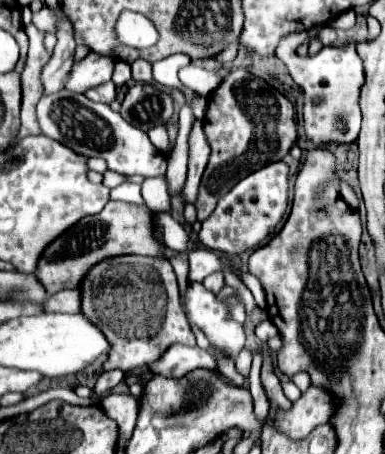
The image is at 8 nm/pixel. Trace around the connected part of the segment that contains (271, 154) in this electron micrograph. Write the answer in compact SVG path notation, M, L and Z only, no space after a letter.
M233 69L231 75L211 93L211 103L209 103L207 115L203 119L203 131L205 131L207 143L211 147L211 157L209 157L209 163L207 163L203 179L201 179L199 197L195 201L197 221L205 221L211 215L211 211L215 209L217 199L221 199L235 183L239 183L239 179L265 167L267 163L281 161L289 153L291 145L297 139L297 125L293 121L293 113L295 113L293 103L279 89L269 87L267 81L251 75L245 69Z

